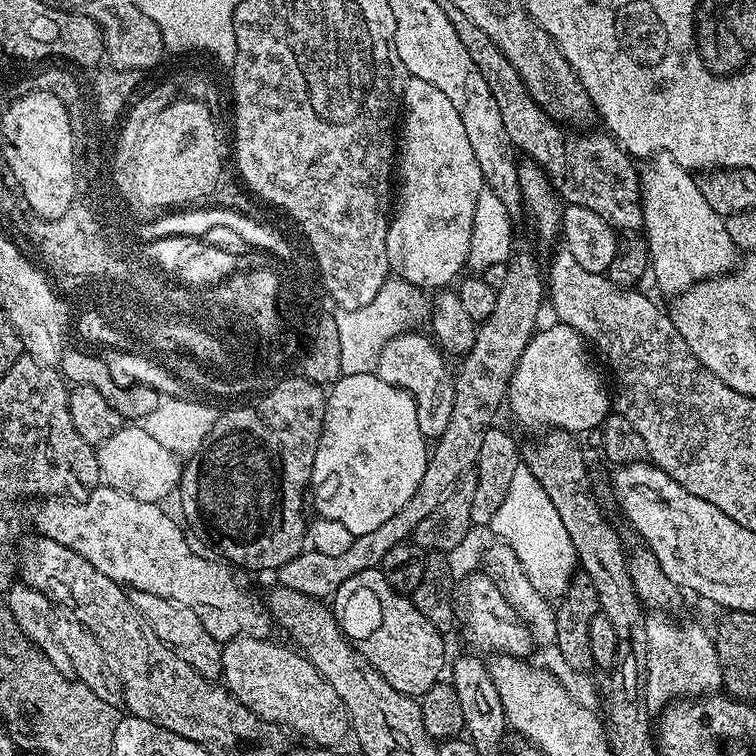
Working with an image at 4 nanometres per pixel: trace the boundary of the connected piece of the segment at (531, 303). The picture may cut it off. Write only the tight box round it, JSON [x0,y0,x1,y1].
[274,251,546,601]

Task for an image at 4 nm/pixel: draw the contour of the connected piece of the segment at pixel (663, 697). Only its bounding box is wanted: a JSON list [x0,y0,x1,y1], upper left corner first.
[646,610,723,714]

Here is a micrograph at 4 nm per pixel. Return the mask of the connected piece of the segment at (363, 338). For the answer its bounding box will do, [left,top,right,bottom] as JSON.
[336,278,422,376]

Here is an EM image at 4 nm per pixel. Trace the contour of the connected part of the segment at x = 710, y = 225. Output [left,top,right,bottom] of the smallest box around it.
[640,154,738,298]

